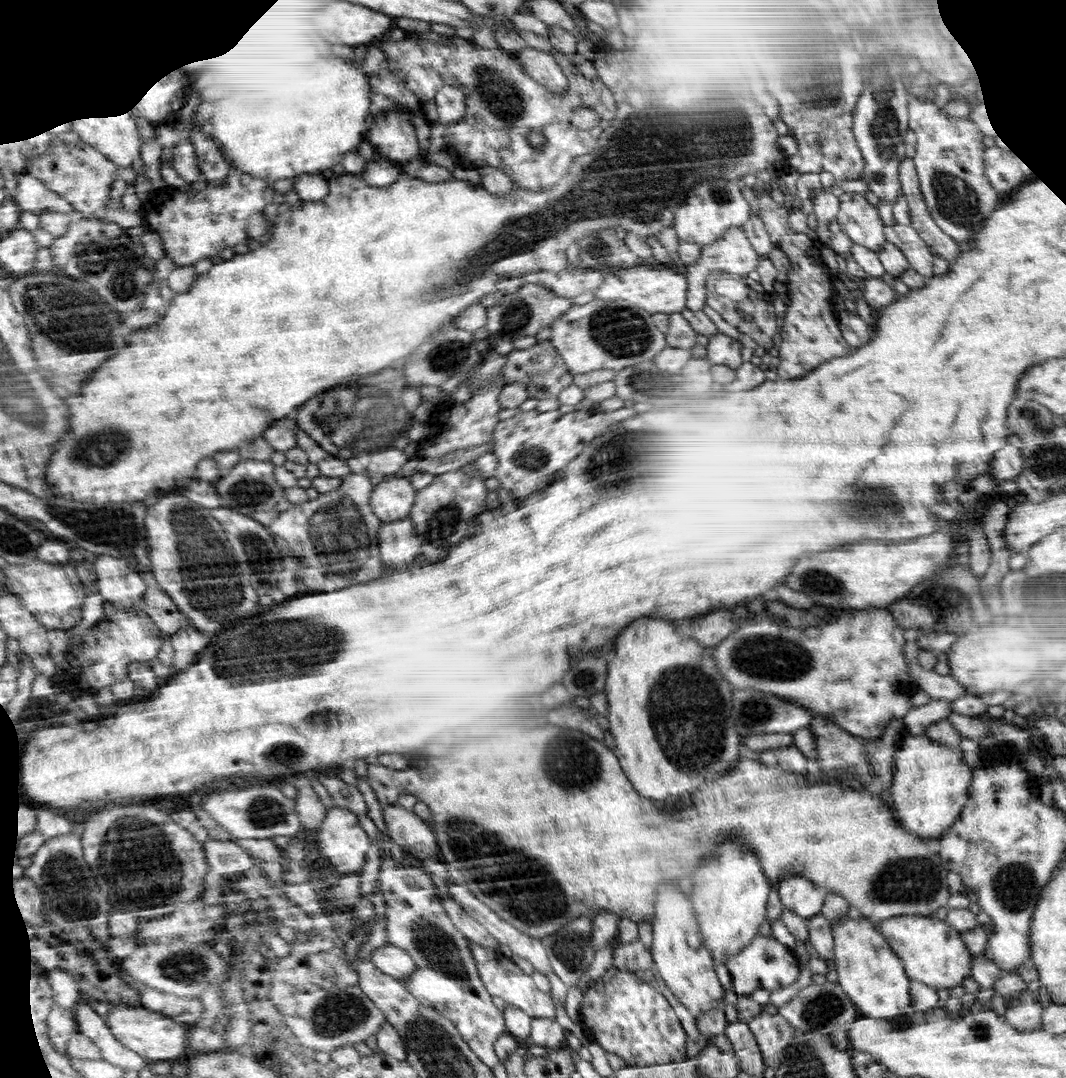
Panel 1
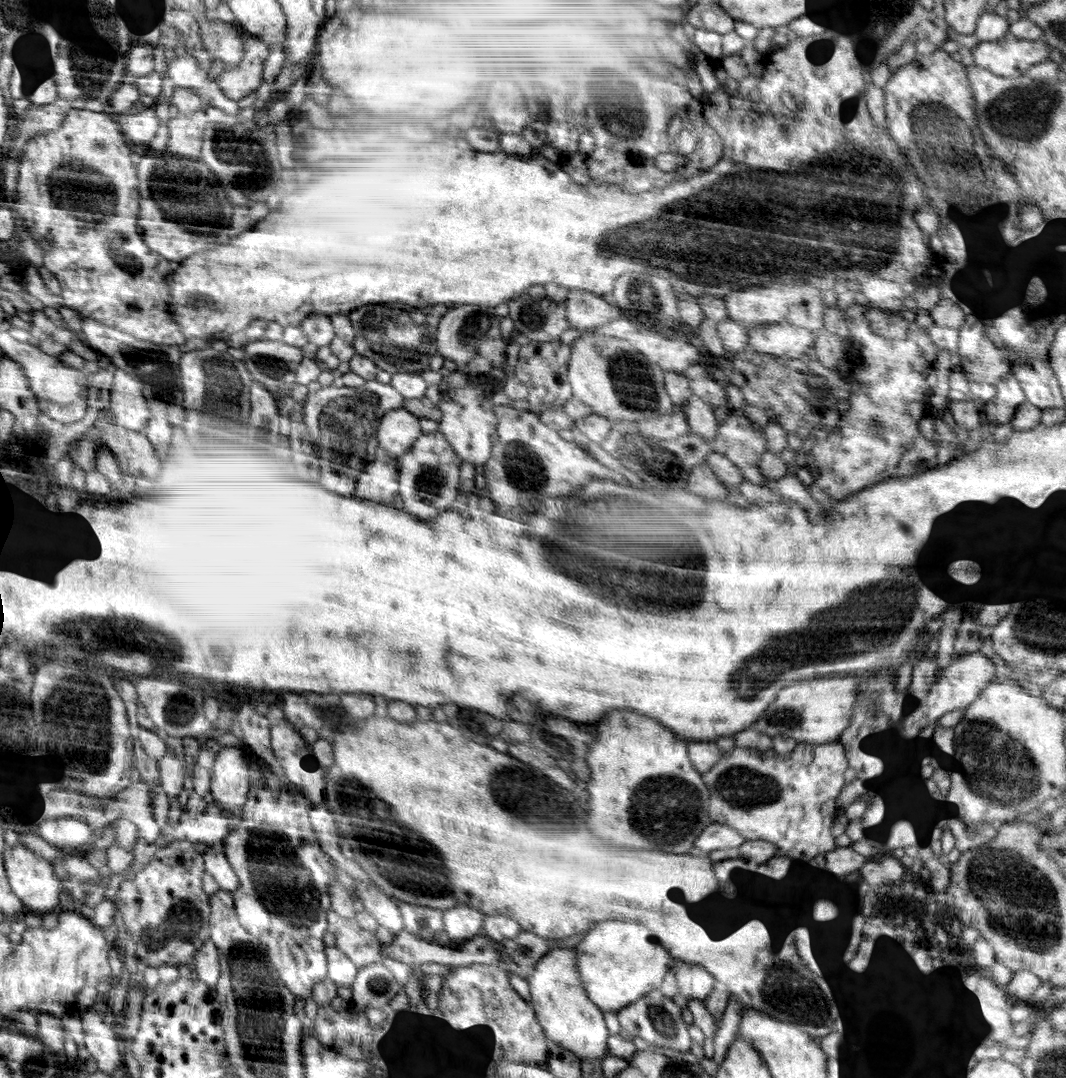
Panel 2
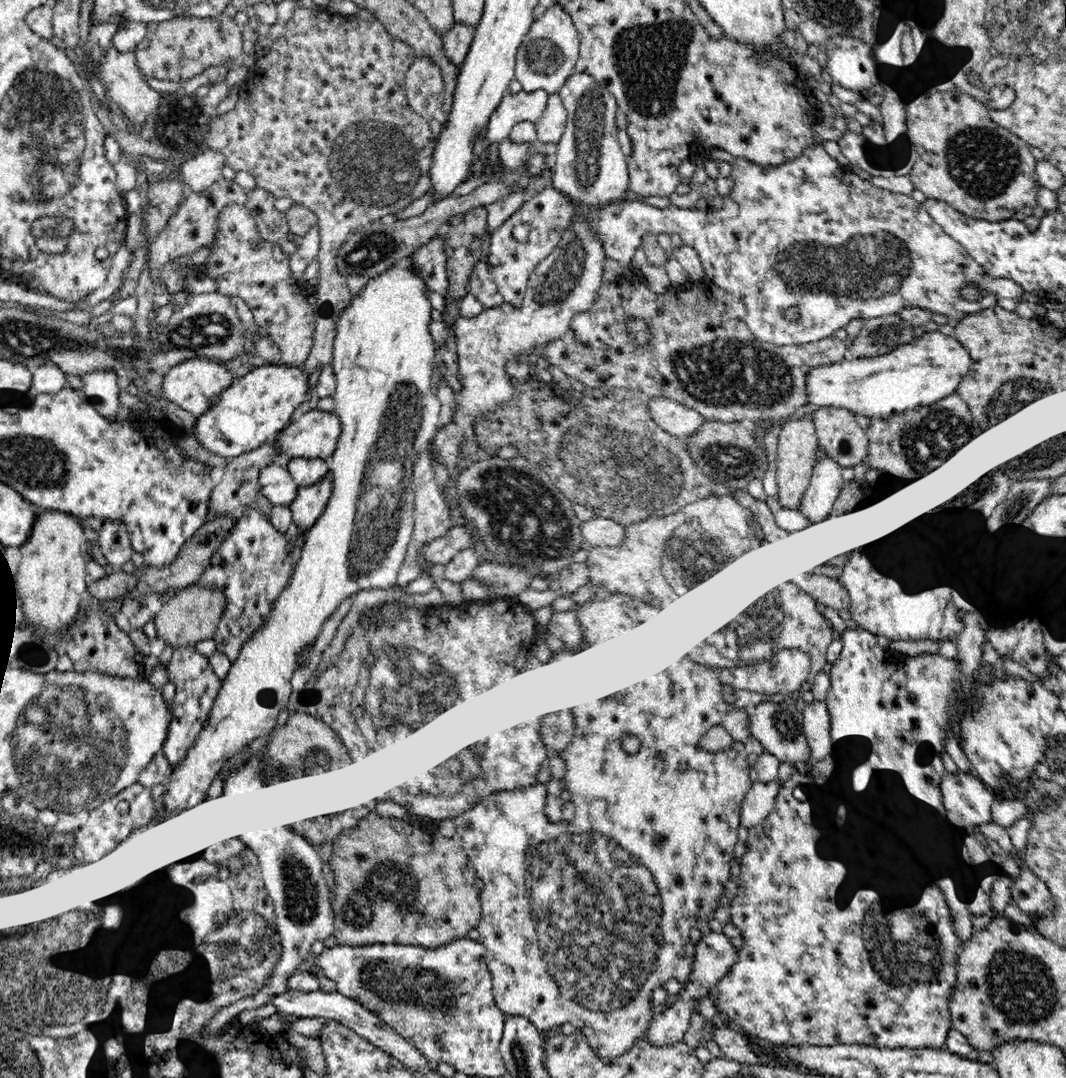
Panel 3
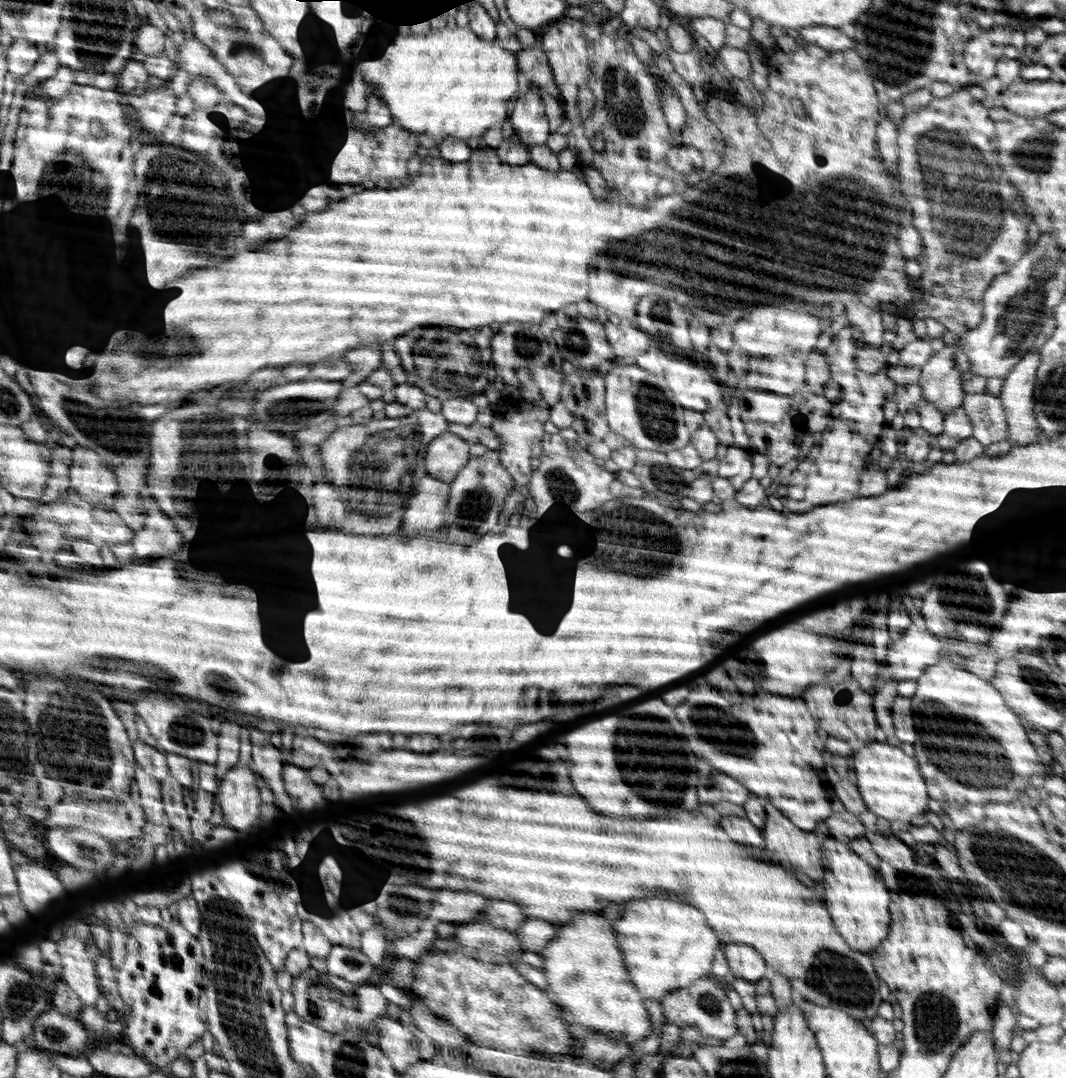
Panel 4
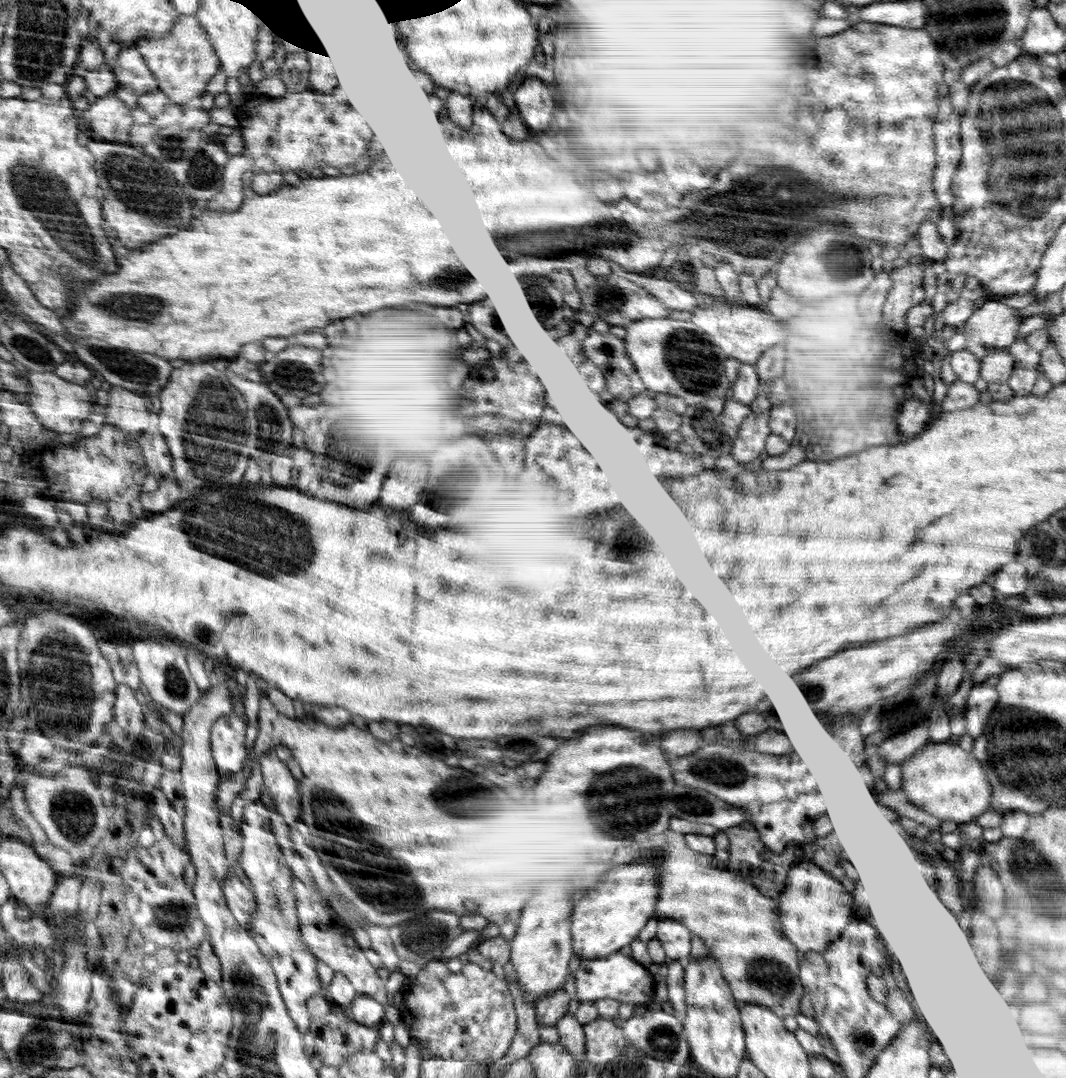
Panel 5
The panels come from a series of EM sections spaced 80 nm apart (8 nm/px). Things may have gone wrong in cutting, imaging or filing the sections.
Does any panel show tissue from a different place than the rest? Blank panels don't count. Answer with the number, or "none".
3

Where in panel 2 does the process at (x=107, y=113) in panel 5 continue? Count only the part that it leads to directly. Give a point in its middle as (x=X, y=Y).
(x=141, y=127)

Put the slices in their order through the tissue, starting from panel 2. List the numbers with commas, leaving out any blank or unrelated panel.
2, 4, 1, 5

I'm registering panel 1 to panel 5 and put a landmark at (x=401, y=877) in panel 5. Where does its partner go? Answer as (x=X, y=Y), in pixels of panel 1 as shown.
(x=538, y=880)

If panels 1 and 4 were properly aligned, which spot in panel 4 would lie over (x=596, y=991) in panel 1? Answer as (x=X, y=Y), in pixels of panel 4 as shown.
(x=428, y=951)

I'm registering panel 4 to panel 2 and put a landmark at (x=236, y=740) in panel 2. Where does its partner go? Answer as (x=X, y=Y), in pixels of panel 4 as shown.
(x=244, y=769)

